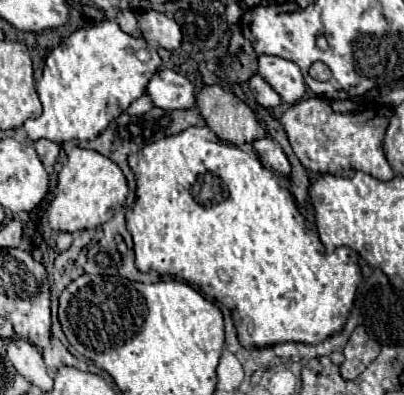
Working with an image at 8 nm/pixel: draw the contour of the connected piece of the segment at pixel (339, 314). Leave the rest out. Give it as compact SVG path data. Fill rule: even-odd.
M188 127L186 131L182 131L182 133L178 133L178 135L170 135L170 137L164 137L164 139L160 139L160 141L154 141L154 143L150 143L150 145L146 145L140 153L132 154L128 157L129 166L132 167L132 171L134 171L134 175L136 175L136 185L138 185L138 189L135 191L136 199L133 206L126 213L126 227L133 239L133 250L135 254L135 265L142 271L142 273L148 273L150 269L154 269L154 271L158 271L160 275L174 275L174 277L178 277L178 279L184 279L186 283L194 283L194 285L198 285L208 297L212 297L212 299L216 299L216 301L220 301L222 305L226 305L230 311L232 311L232 317L234 317L234 325L236 325L236 329L238 329L238 337L242 337L242 345L248 349L248 347L270 347L270 345L278 345L278 343L288 343L288 341L294 341L294 343L306 343L306 345L316 345L316 343L320 343L320 341L324 341L324 339L328 339L332 333L336 333L336 331L340 331L342 329L342 325L346 323L346 319L350 317L350 309L352 309L352 305L354 305L354 297L356 297L357 289L360 285L360 267L358 267L358 255L356 255L356 251L352 251L350 247L338 247L338 249L334 249L334 251L328 251L326 247L324 247L324 243L320 241L320 237L318 237L318 231L316 231L316 225L314 223L310 223L300 211L298 211L298 207L296 207L296 201L294 201L294 197L292 197L292 193L288 191L288 189L284 189L284 187L280 187L280 179L278 179L278 175L274 173L274 171L270 171L270 169L266 169L262 163L260 163L260 157L258 157L258 153L252 149L252 145L250 143L242 143L242 145L232 145L232 143L226 143L226 141L216 141L218 137L208 129L208 127Z

